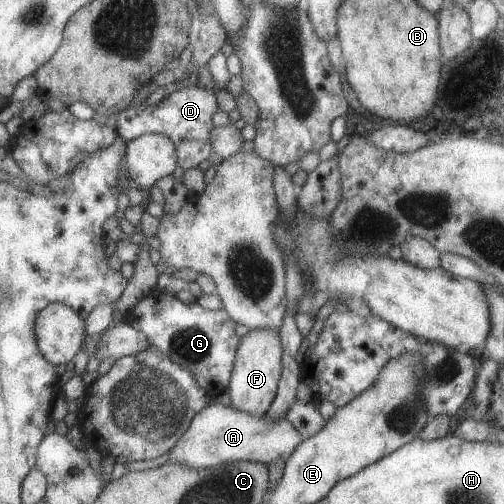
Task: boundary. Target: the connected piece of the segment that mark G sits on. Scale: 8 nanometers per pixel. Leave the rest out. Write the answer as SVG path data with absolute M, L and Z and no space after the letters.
M157 289L137 302L126 321L136 330L144 332L151 346L195 375L199 385L214 400L225 398L240 342L234 330L236 322L226 309L205 309L198 300L186 304L178 300L177 295Z

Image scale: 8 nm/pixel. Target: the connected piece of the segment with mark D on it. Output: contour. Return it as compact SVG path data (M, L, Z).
M190 85L172 92L156 106L146 108L146 102L139 107L124 109L119 112L117 120L118 134L128 142L145 134L160 133L171 138L177 150L177 166L195 169L203 160L213 157L214 150L209 142L212 116L218 110L216 94L208 88Z

